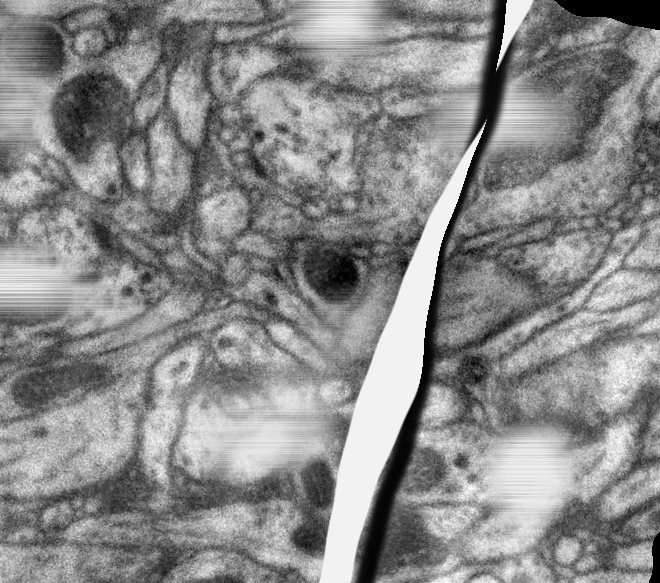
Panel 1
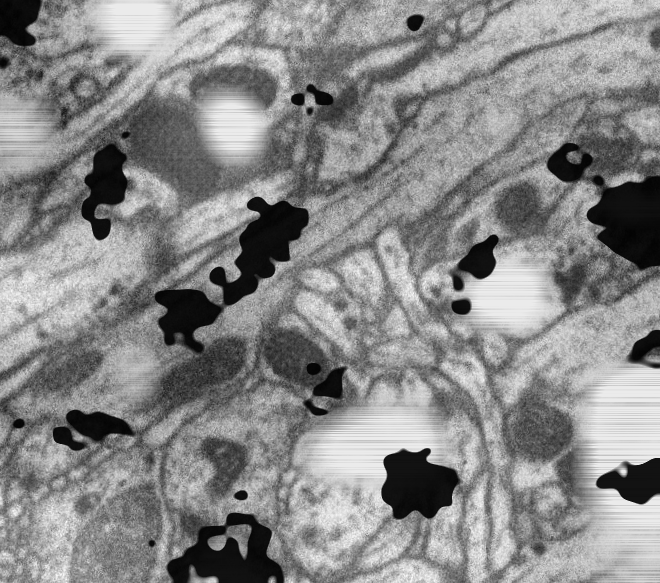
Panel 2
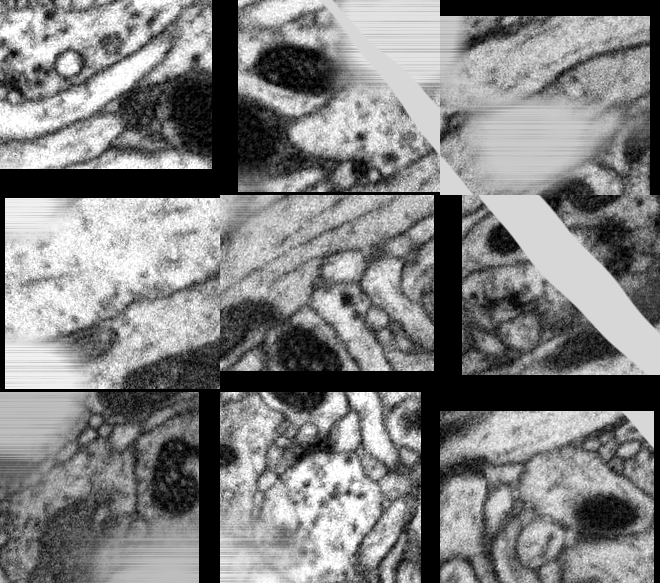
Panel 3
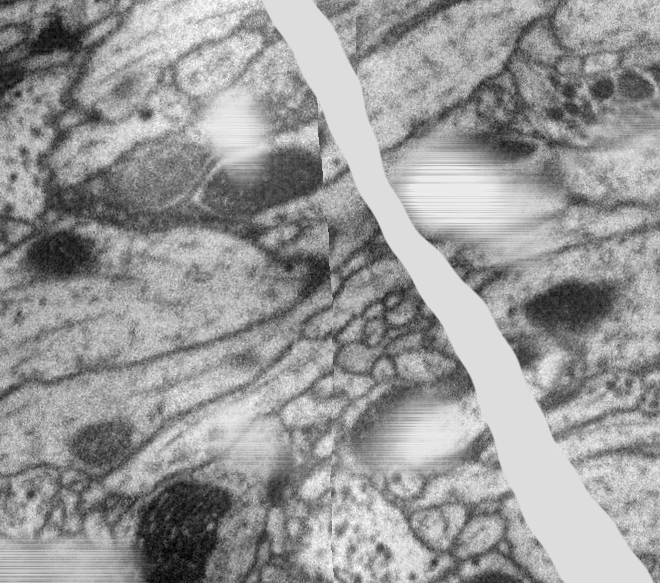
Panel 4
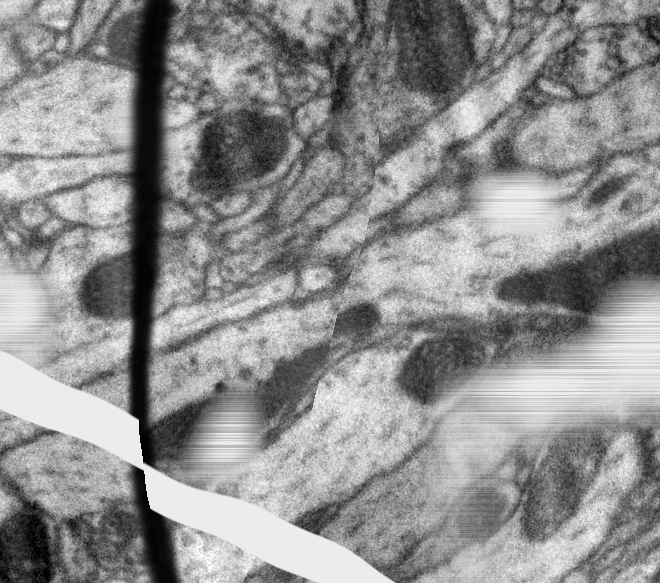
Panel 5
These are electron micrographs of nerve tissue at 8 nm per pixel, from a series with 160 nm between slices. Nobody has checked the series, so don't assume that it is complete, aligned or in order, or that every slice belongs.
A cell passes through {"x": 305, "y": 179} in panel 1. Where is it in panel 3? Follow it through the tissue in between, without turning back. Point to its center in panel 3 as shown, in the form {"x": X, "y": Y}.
{"x": 311, "y": 526}

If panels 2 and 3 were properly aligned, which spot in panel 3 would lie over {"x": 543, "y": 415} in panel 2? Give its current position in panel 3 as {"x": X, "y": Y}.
{"x": 547, "y": 450}

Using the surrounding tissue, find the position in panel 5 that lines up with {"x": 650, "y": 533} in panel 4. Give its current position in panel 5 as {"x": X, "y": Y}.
{"x": 45, "y": 86}

